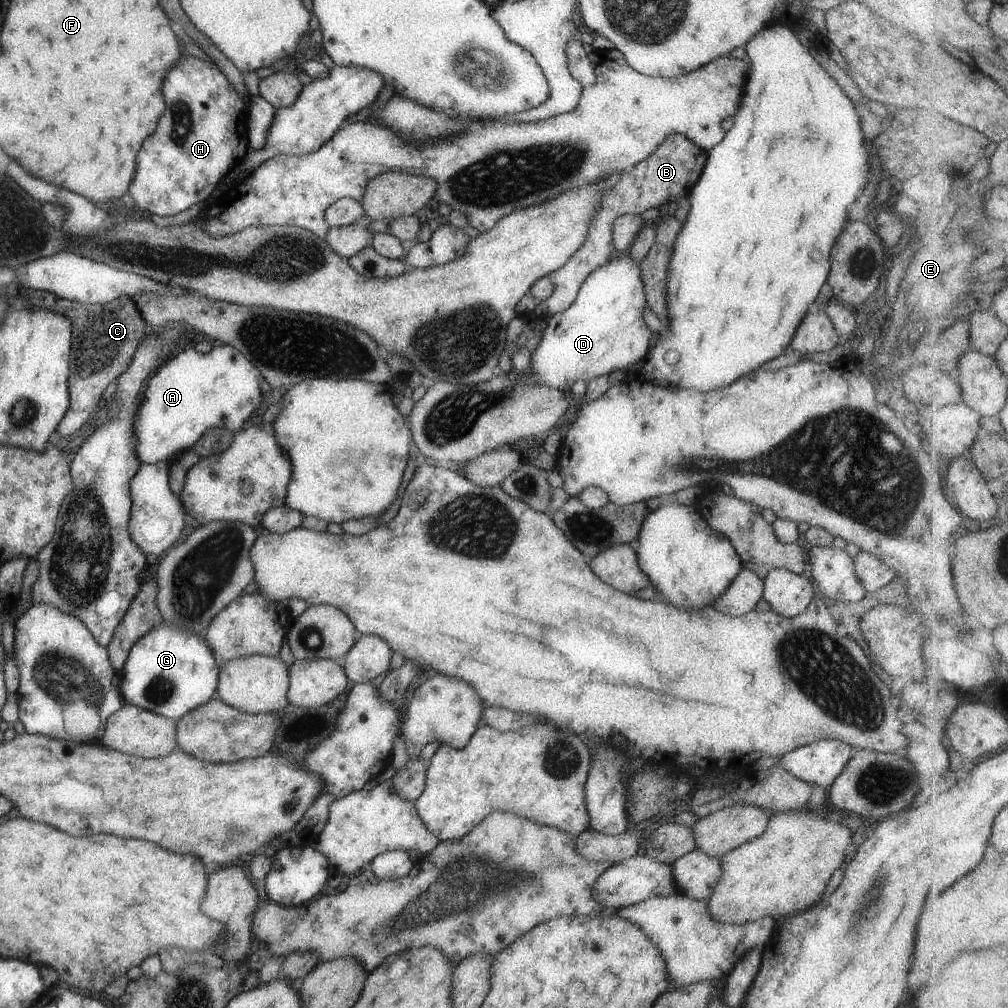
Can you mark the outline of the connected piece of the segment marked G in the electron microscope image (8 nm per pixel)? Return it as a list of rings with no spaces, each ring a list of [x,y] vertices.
[[[160,621],[141,638],[135,640],[129,650],[123,666],[119,684],[119,692],[125,705],[134,705],[160,716],[177,721],[189,710],[204,704],[215,696],[218,668],[215,664],[215,654],[211,652],[205,638],[191,634],[187,630],[175,628],[171,624]]]

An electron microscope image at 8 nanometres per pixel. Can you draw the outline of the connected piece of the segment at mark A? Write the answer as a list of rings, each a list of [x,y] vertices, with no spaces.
[[[224,343],[222,346],[213,346],[207,353],[199,353],[191,348],[171,356],[146,381],[139,416],[135,418],[134,426],[135,453],[139,462],[169,462],[175,455],[192,449],[195,442],[210,428],[223,428],[235,432],[244,427],[243,422],[247,422],[257,404],[261,404],[259,396],[263,396],[263,384],[259,384],[259,380],[261,376],[257,368],[246,360],[243,354]]]

